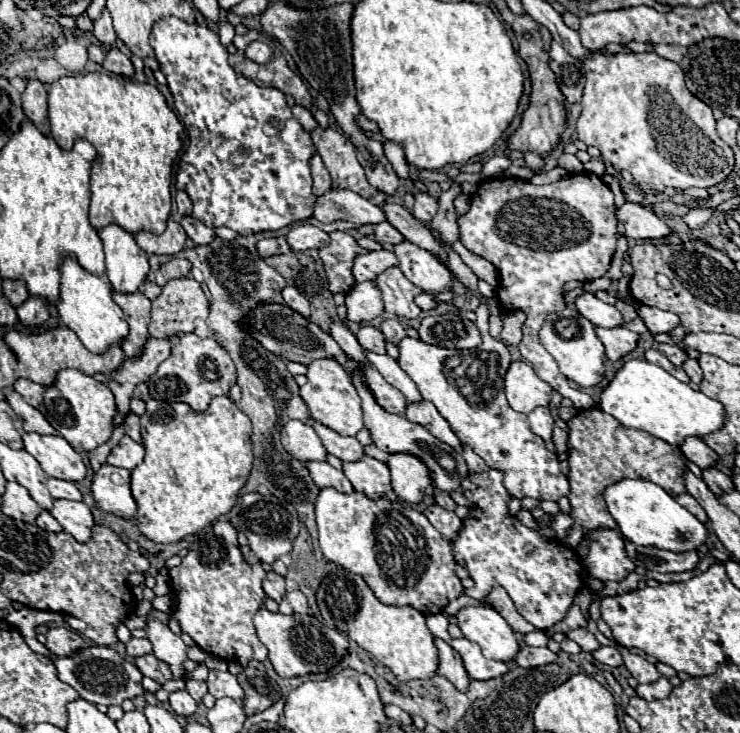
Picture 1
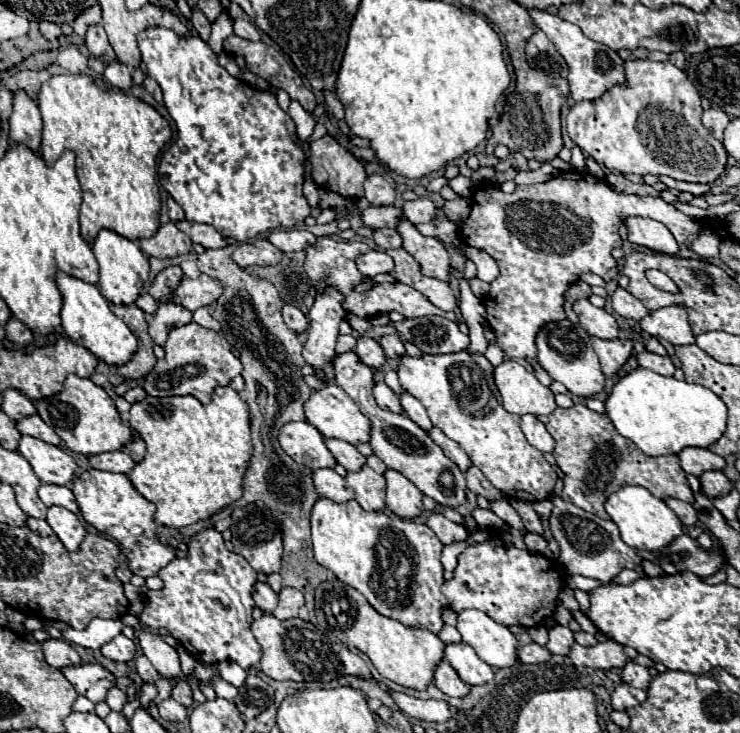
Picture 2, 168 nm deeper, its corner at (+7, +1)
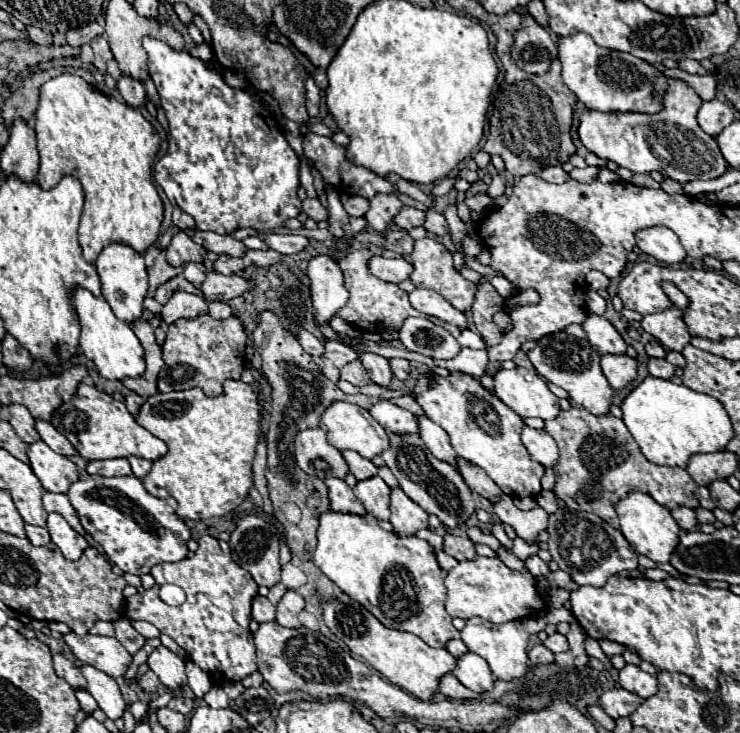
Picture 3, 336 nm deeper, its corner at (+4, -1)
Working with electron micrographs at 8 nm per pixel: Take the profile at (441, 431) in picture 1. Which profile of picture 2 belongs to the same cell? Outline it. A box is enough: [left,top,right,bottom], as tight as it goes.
[427,427,471,471]

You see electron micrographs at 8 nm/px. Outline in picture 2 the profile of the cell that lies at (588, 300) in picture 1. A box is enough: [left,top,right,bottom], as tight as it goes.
[573,299,617,339]

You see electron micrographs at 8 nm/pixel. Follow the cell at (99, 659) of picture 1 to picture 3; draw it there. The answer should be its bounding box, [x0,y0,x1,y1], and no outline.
[76,691,98,713]

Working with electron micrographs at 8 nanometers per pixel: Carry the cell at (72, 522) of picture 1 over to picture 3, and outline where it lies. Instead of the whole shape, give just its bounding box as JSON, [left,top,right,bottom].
[46,513,88,559]

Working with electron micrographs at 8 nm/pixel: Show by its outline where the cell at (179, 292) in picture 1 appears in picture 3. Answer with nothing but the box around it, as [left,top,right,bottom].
[202,273,254,301]

